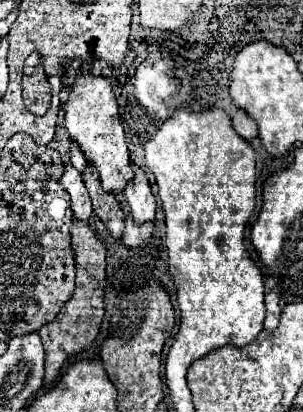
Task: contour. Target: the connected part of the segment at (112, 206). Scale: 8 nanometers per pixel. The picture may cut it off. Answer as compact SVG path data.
M87 163L85 171L83 171L83 183L89 191L91 203L93 203L93 211L95 215L105 223L105 227L111 231L111 235L115 239L119 239L123 235L123 211L119 207L117 197L111 191L105 191L99 183L99 175L97 169Z

